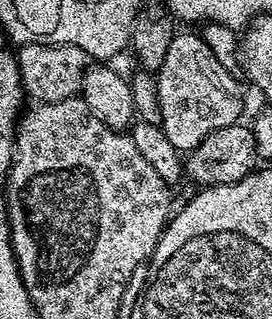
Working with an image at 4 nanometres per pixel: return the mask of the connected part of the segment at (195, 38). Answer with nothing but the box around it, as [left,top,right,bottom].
[155,31,242,153]

